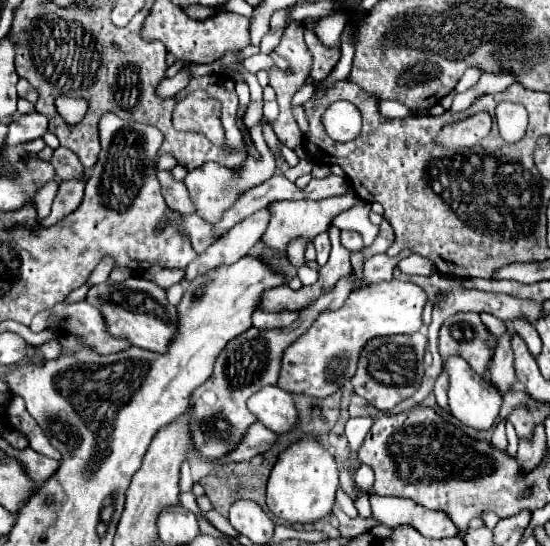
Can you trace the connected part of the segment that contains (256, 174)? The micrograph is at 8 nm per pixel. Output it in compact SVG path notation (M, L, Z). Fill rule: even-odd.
M257 124L253 130L251 130L251 138L255 142L255 148L259 150L259 158L251 158L251 154L247 154L245 162L243 162L243 170L239 170L239 174L235 174L235 170L227 170L225 166L219 166L215 162L205 162L203 166L195 168L195 170L189 170L187 176L185 176L185 186L189 190L189 196L191 196L191 202L195 204L195 214L199 214L203 220L215 224L219 222L219 218L225 214L225 210L229 210L233 204L235 204L235 198L247 190L251 190L253 186L269 180L277 166L275 166L275 158L267 146L267 142L263 140L263 134L261 134L261 124Z

